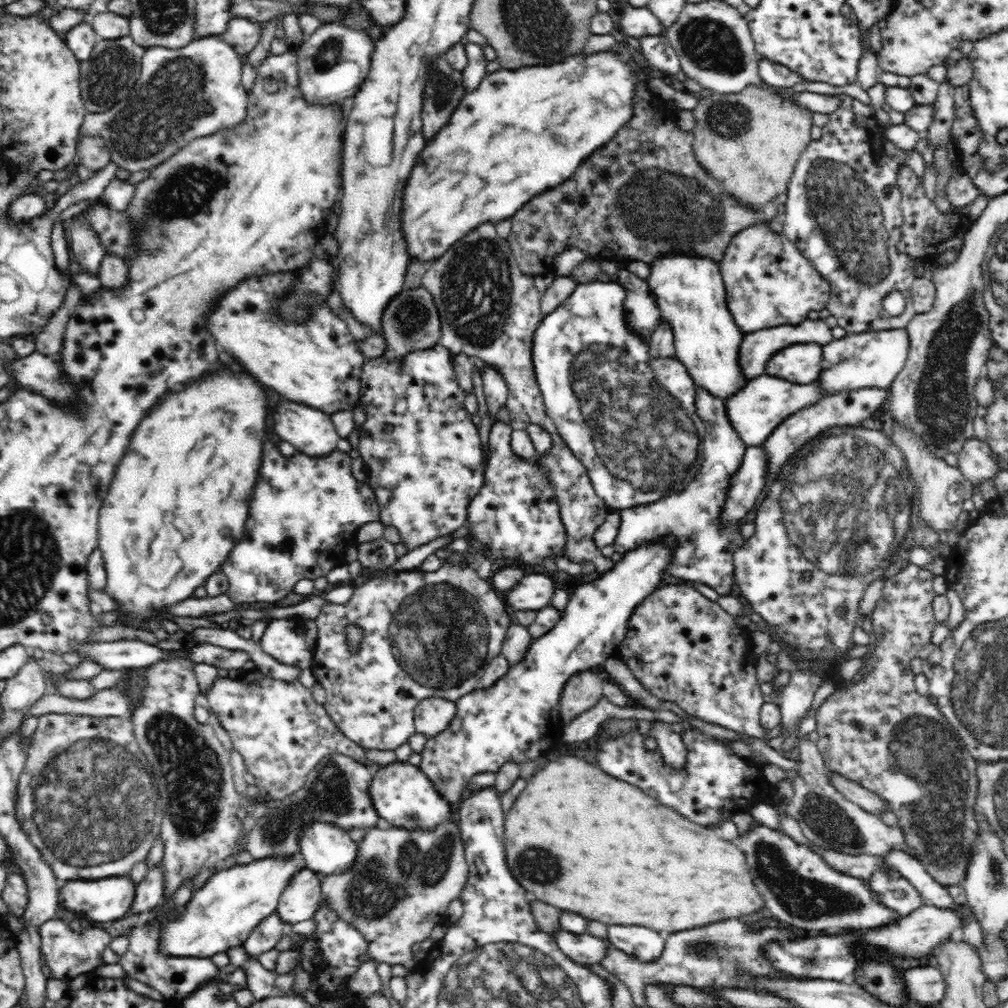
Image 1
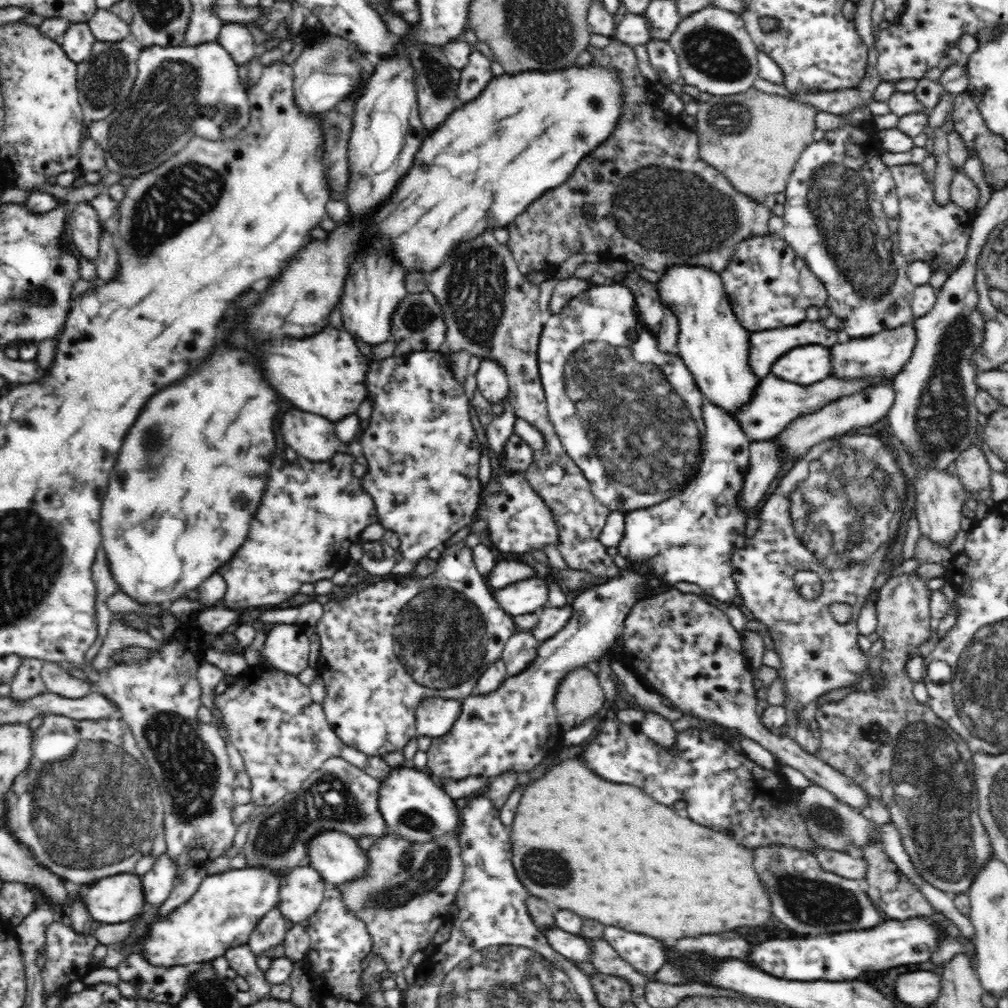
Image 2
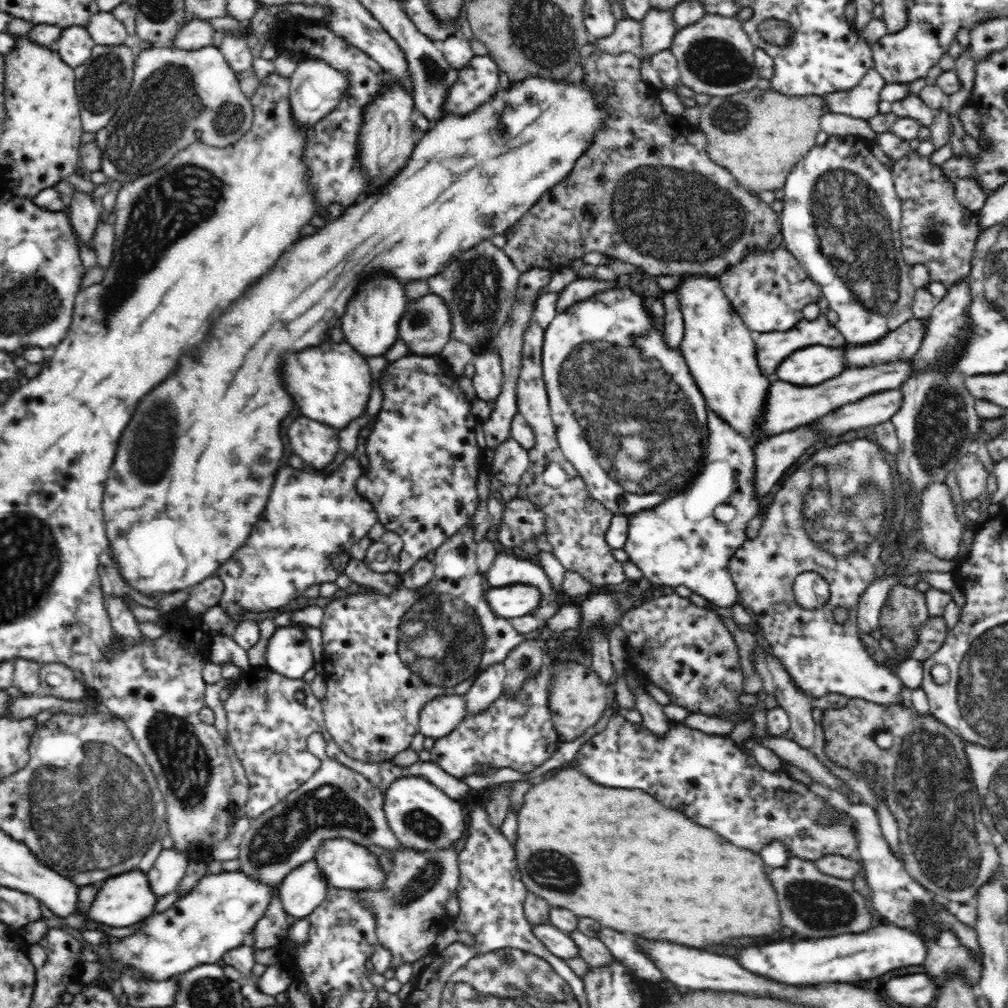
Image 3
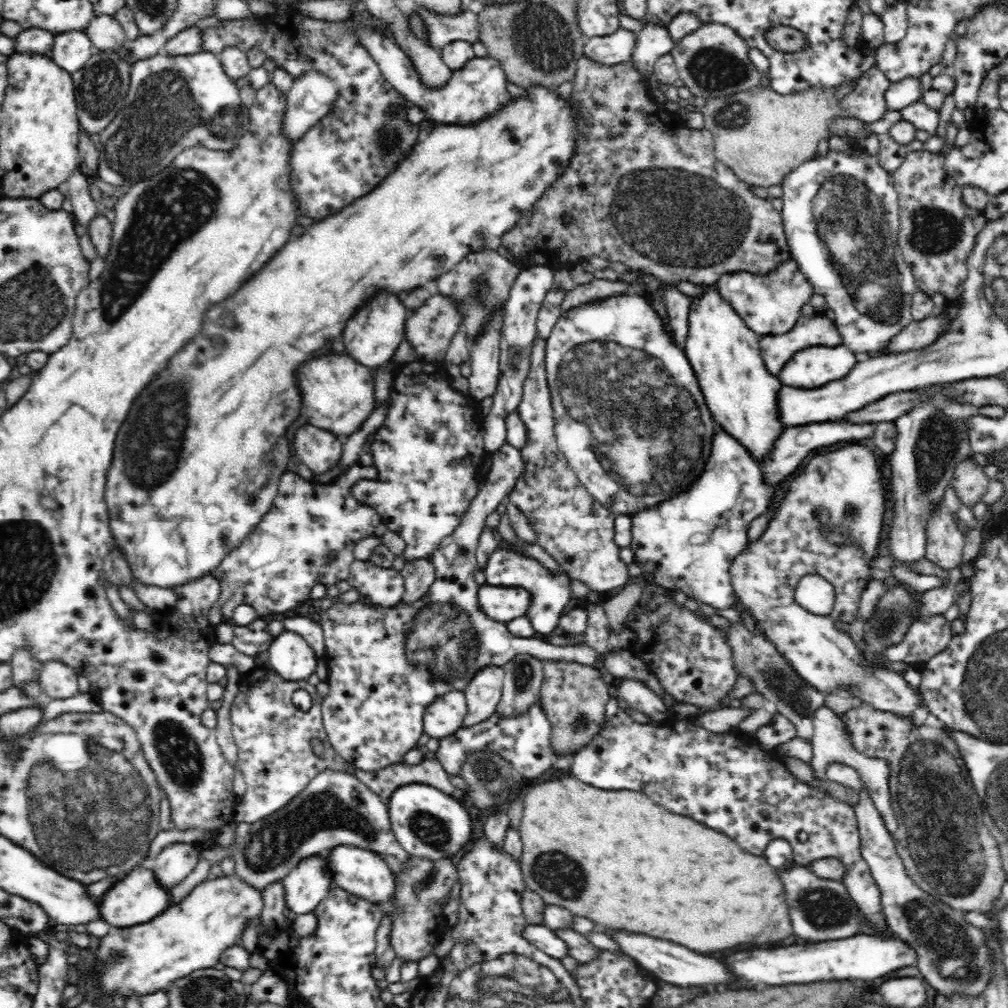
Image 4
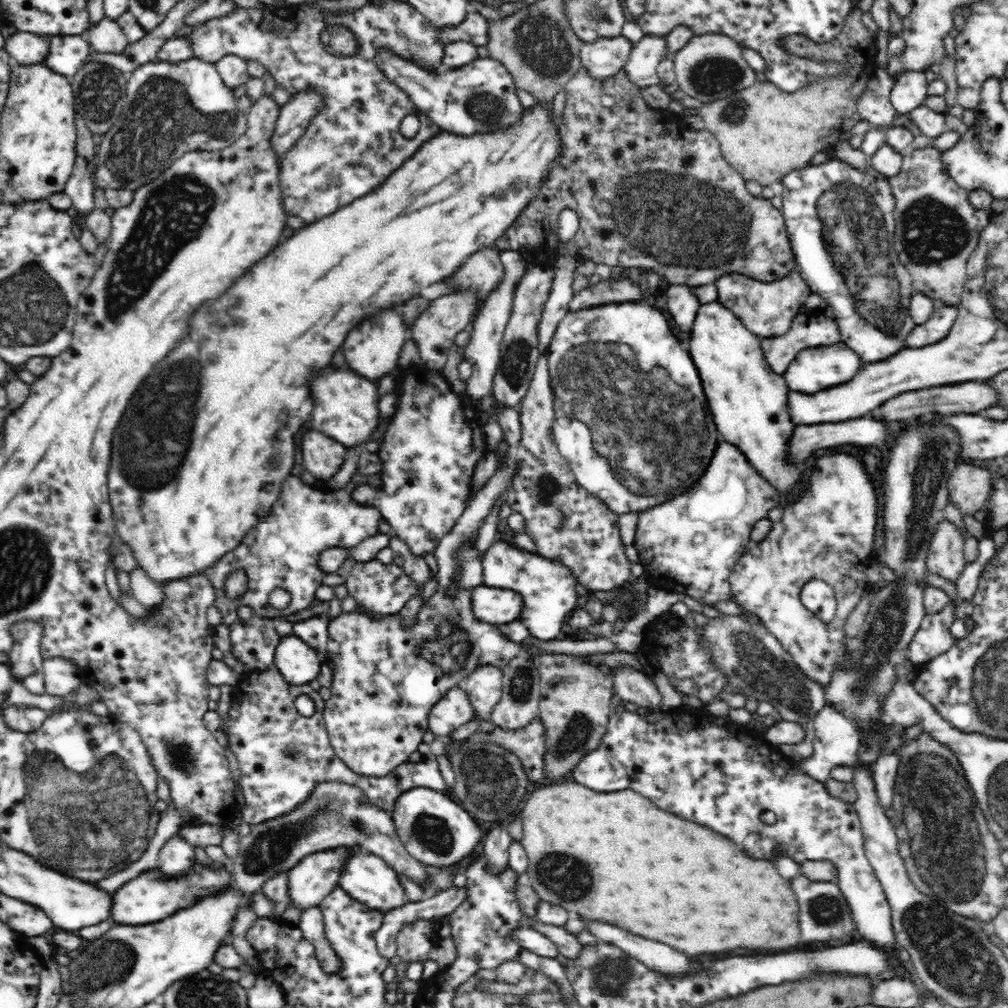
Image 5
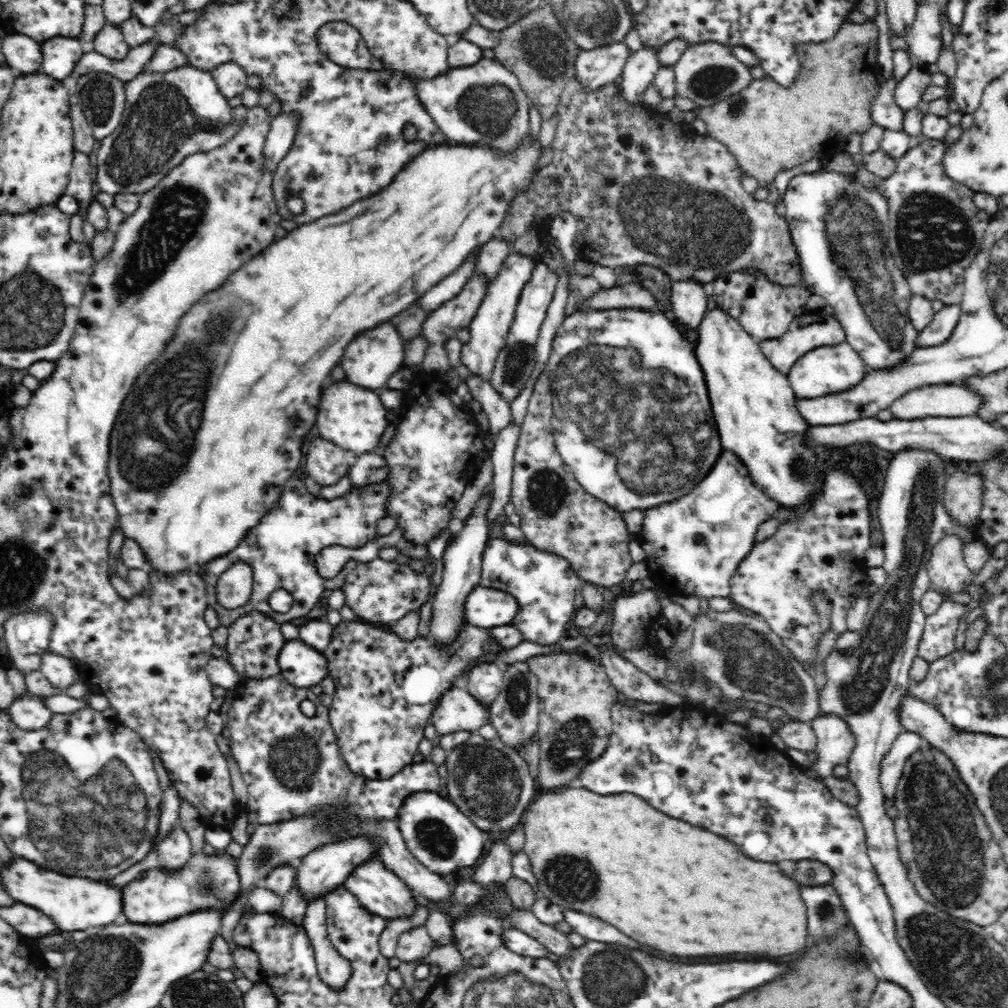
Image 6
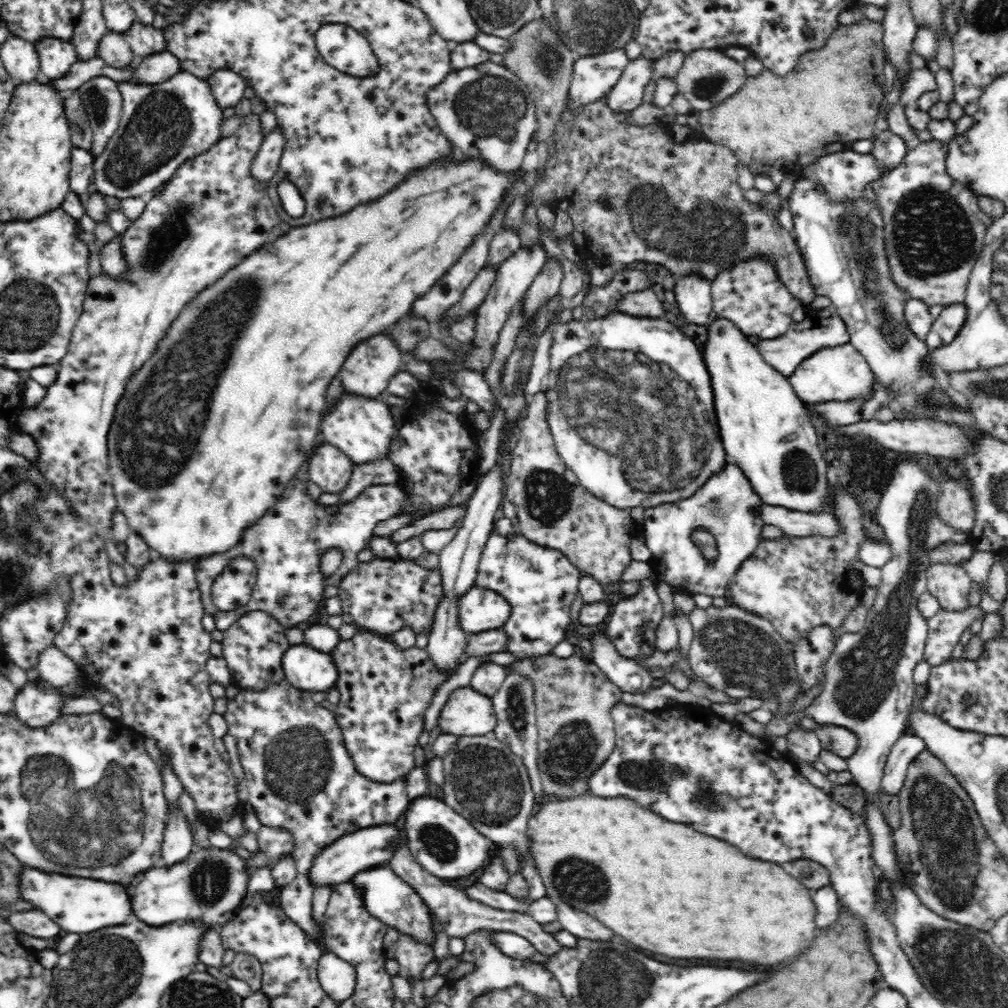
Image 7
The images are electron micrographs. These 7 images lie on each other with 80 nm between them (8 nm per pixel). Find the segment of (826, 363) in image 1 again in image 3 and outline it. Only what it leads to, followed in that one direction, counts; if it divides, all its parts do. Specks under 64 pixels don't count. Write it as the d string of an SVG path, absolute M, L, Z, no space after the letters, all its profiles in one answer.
M924 319L908 320L876 343L844 347L846 369L880 366L912 359L925 338Z

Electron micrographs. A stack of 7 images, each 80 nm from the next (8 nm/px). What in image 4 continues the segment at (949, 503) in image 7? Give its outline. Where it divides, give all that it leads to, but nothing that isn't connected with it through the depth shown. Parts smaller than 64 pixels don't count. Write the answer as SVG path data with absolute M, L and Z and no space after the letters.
M966 460L956 468L949 484L954 487L961 504L971 509L982 500L989 486L988 476L982 470L983 468L975 461Z

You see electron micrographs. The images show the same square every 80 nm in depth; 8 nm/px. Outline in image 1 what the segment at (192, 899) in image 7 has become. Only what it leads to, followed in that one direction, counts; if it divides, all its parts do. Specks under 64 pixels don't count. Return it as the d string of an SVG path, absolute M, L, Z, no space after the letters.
M128 876L108 877L98 880L70 880L63 884L64 888L58 890L58 896L63 909L68 909L74 914L89 918L96 922L112 922L124 918L132 908L136 896L137 884Z

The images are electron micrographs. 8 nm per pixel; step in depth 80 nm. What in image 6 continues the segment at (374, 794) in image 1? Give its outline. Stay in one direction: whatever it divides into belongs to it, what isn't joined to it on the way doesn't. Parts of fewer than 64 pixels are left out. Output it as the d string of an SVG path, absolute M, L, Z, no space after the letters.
M413 791L401 804L395 821L413 857L428 870L441 876L476 866L478 860L484 857L482 850L493 842L490 833L484 833L456 804L434 791Z

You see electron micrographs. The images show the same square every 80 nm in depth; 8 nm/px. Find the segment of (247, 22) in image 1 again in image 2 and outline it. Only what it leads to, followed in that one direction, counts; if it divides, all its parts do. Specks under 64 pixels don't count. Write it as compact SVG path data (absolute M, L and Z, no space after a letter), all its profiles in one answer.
M228 22L221 26L218 42L227 49L228 54L235 59L239 66L248 64L256 53L254 37L248 27L242 22Z

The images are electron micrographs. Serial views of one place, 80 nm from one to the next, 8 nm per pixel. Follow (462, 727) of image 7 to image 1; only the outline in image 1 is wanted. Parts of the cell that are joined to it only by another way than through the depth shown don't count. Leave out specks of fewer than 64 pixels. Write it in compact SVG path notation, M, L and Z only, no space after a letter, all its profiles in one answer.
M424 698L413 710L415 732L432 737L448 728L456 714L456 702L440 698Z

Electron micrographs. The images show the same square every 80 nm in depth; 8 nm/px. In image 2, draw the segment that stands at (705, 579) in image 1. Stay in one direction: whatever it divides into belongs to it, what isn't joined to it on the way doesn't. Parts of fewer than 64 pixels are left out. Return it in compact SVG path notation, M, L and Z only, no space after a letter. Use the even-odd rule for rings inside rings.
M708 400L702 402L702 418L705 433L701 438L700 470L678 496L642 510L624 513L624 534L617 549L626 560L651 557L655 577L663 580L664 584L698 584L708 598L737 604L739 592L733 579L731 560L736 550L745 545L748 512L742 511L736 498L742 490L744 474L750 467L749 446L753 442L745 438L740 425L726 410ZM722 504L729 508L727 517L716 514L716 507Z

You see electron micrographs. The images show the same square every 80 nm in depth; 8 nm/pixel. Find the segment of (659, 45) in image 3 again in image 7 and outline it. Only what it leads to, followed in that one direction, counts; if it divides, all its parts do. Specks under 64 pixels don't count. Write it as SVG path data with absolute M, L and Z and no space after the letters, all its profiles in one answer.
M643 56L629 60L618 82L609 90L607 105L612 110L628 110L628 113L644 103L644 88L650 82L654 60Z

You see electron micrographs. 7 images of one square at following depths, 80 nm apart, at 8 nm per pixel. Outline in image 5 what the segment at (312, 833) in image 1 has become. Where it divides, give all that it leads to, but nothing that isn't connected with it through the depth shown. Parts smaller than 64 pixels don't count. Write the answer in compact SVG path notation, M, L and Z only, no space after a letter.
M352 849L349 858L342 864L342 874L338 880L338 886L342 887L352 898L363 902L372 910L388 911L392 908L400 908L409 902L406 891L398 880L396 873L388 864L376 854L364 850Z

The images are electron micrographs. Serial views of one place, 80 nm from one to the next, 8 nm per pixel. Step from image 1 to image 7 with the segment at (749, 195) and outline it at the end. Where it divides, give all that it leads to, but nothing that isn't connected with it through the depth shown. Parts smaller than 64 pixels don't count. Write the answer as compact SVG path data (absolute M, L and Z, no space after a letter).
M864 17L856 23L850 25L838 25L836 30L828 38L828 41L824 46L816 48L816 50L808 50L804 52L794 70L788 73L786 77L776 76L776 73L770 72L770 70L763 70L757 76L747 76L746 82L743 87L728 98L721 101L718 106L714 106L708 112L696 112L698 116L699 125L701 126L700 131L708 138L710 142L720 144L728 147L736 155L736 158L741 164L747 166L754 175L769 176L774 170L789 170L794 168L796 165L806 167L811 162L814 162L817 158L826 156L832 153L841 153L849 149L851 143L856 140L868 140L875 132L875 123L879 116L879 107L881 106L882 99L884 98L884 73L883 63L885 58L885 52L883 48L883 23L878 21L870 20Z

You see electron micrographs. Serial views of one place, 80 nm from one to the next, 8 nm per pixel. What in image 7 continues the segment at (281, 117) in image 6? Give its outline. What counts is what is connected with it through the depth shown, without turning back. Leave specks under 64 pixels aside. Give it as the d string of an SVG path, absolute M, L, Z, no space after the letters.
M279 126L264 137L264 142L251 162L251 174L254 174L260 182L268 182L275 175L279 168L285 142L285 136Z

